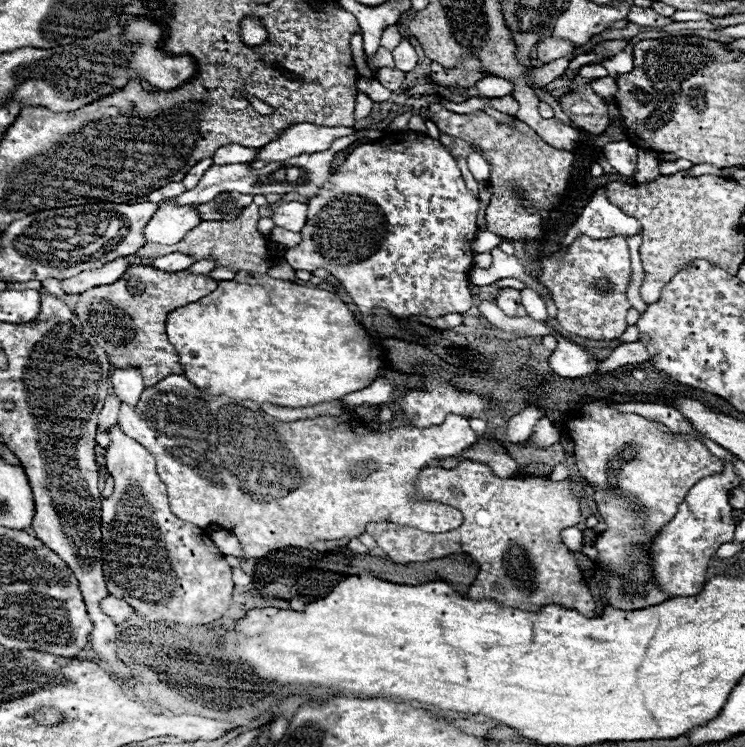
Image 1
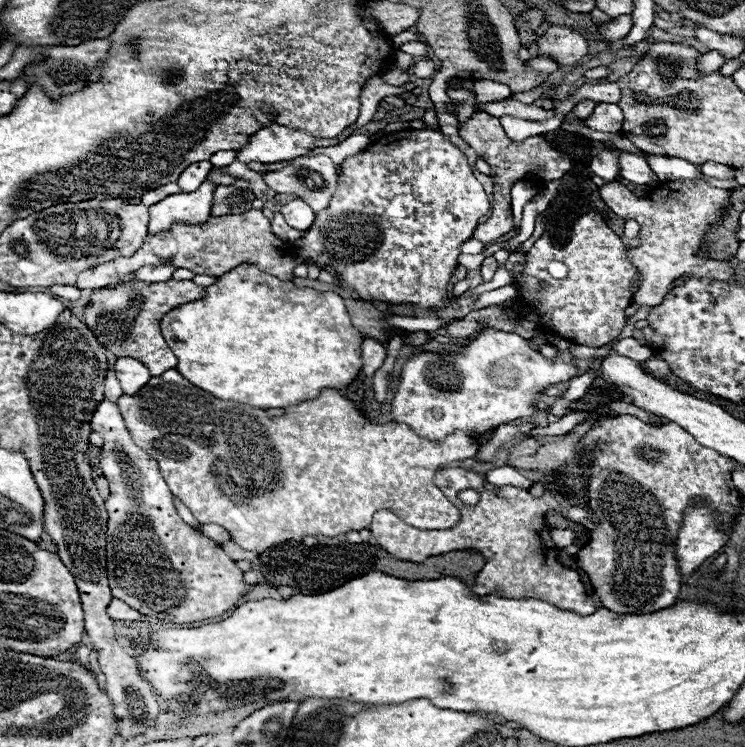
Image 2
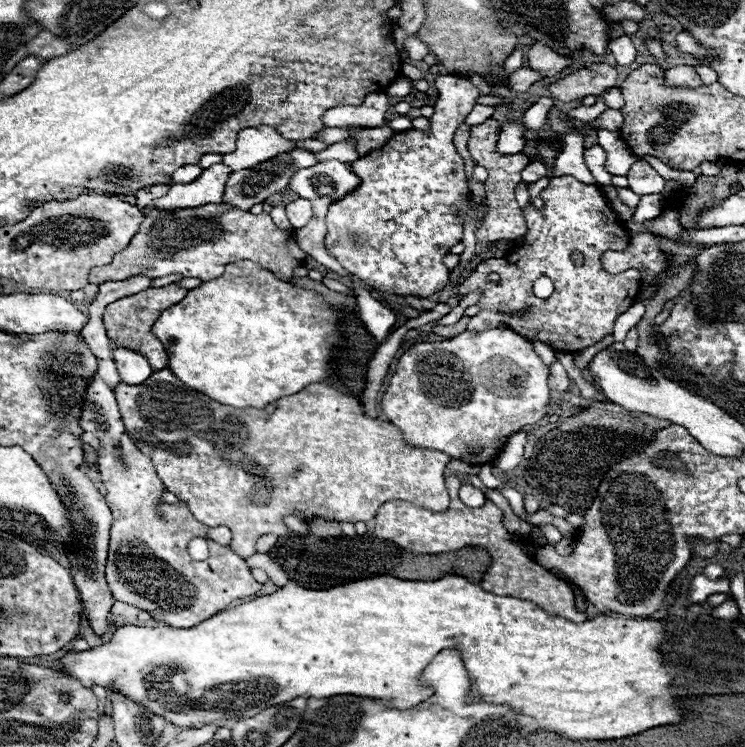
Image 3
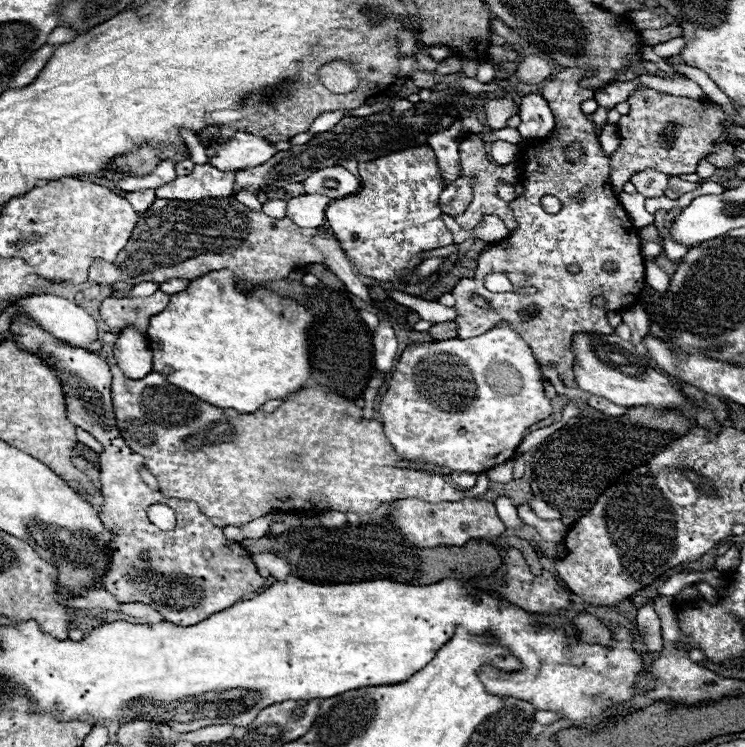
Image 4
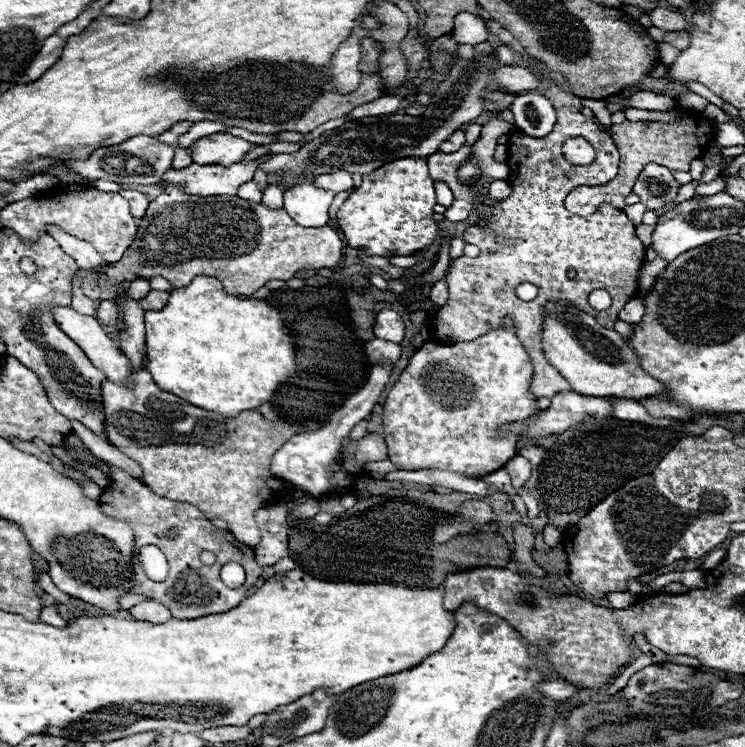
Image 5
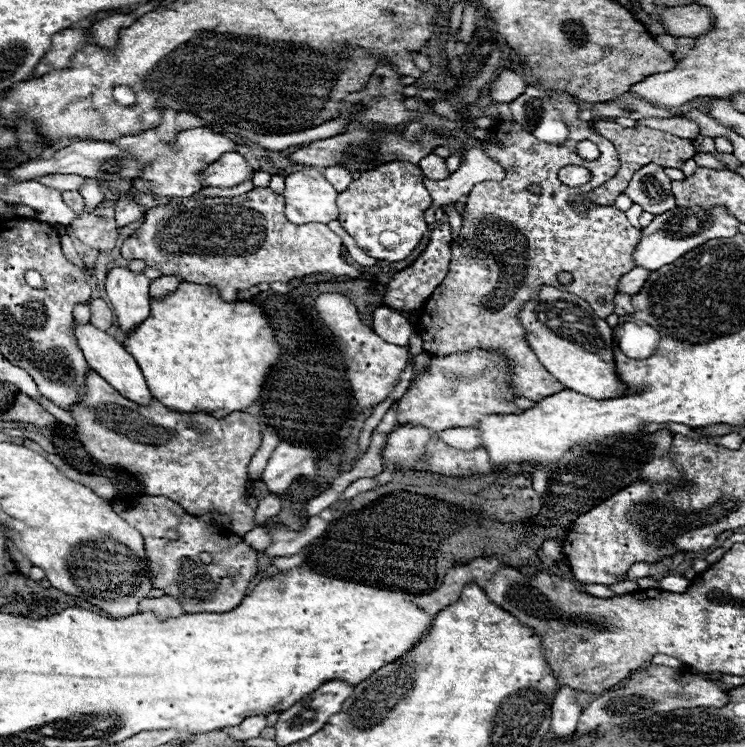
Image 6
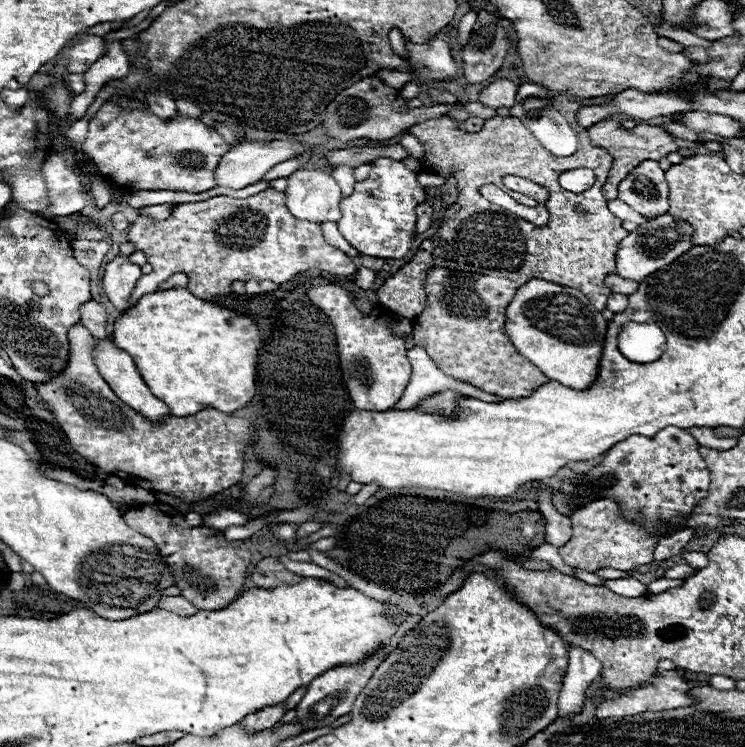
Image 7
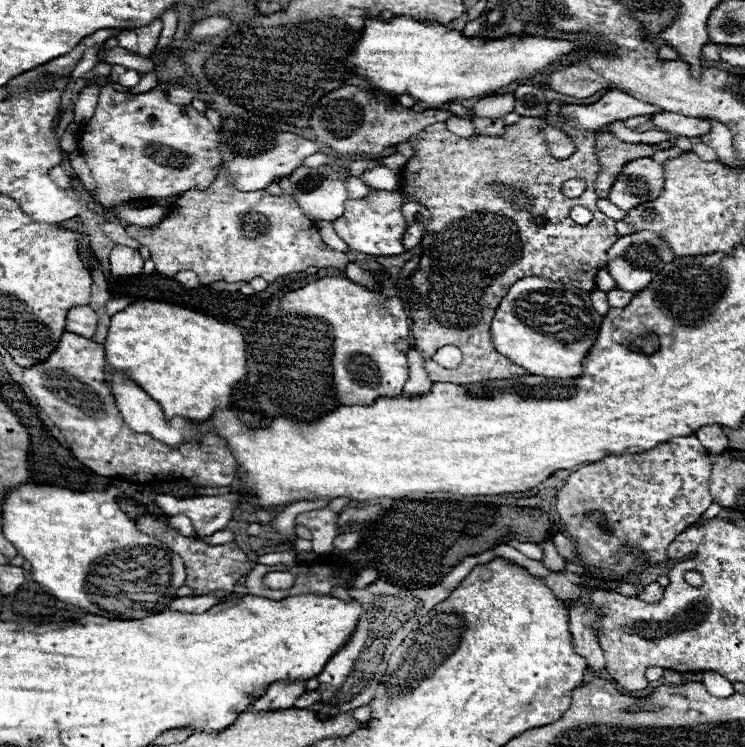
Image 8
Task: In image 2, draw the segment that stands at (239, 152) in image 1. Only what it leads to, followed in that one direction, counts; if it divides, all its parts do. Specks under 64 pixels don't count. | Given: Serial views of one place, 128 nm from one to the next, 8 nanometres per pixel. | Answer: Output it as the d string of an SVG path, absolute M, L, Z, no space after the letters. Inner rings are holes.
M220 150L220 152L216 152L216 154L210 158L212 166L218 166L218 168L224 168L224 166L232 164L234 160L236 160L236 152L234 152L234 150Z

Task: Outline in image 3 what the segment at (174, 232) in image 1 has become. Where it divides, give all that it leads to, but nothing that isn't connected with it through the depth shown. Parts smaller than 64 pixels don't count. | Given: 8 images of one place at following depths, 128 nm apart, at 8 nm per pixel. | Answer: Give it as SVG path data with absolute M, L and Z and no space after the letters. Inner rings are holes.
M214 164L206 168L200 178L190 184L172 184L170 192L162 198L152 200L142 214L146 216L150 210L180 210L180 208L196 208L204 204L220 204L224 194L224 184L232 172L224 164Z

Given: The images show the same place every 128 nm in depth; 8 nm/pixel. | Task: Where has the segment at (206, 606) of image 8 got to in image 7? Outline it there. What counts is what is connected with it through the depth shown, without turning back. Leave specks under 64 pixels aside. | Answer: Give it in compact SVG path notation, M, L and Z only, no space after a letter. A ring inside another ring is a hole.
M162 596L162 600L158 602L158 608L176 612L178 616L190 616L190 614L198 612L198 610L196 610L188 600L184 600L182 596Z

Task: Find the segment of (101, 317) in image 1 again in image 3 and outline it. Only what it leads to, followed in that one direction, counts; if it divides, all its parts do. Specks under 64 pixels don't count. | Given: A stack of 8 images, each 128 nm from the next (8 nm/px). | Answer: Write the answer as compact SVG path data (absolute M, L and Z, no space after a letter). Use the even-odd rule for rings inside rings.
M170 284L170 286L162 286L162 288L148 288L144 292L124 296L124 298L108 304L106 312L102 316L108 338L114 340L114 344L120 348L130 348L130 350L146 356L154 372L164 370L168 366L168 354L166 354L164 344L154 336L152 326L154 326L154 320L160 316L160 312L164 312L172 304L178 304L186 294L188 294L188 290L182 288L180 284Z

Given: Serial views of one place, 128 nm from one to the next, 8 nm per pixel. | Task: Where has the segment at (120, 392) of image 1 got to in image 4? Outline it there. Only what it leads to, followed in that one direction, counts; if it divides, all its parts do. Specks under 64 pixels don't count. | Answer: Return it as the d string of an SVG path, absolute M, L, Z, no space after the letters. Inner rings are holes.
M124 330L114 344L114 358L126 378L142 380L152 372L152 350L148 340L136 330Z

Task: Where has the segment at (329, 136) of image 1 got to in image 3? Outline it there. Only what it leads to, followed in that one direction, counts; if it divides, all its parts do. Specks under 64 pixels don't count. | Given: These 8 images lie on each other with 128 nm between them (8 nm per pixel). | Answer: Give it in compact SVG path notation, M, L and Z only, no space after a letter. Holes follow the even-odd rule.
M258 126L258 128L244 128L240 134L238 134L238 142L236 142L236 150L230 152L230 154L224 154L224 164L232 168L232 172L238 172L238 170L244 170L244 168L252 168L264 160L272 160L276 158L278 154L284 154L284 152L290 152L294 148L300 148L296 146L292 140L286 140L282 134L278 134L274 128L268 128L268 126Z

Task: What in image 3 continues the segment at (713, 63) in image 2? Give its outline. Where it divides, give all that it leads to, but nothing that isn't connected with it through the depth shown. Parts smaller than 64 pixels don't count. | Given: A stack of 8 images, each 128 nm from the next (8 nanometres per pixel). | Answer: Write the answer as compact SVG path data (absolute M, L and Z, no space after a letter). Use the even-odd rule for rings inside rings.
M680 64L680 66L666 70L664 82L670 86L688 86L688 88L702 86L700 76L696 74L696 66L686 66L686 64Z

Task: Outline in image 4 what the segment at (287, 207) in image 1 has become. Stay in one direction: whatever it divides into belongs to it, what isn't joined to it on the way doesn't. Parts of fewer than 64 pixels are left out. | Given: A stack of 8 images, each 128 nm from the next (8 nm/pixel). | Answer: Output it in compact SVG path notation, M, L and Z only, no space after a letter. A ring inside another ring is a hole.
M302 194L288 200L288 218L300 228L320 228L324 226L324 210L328 206L328 196Z

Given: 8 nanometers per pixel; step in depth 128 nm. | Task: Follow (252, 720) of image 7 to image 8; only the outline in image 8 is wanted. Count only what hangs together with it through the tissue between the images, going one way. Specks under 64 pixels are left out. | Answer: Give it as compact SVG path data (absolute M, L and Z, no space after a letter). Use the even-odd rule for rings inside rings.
M276 682L272 684L262 698L258 698L252 706L250 712L278 712L278 710L288 710L294 706L294 700L304 694L304 684L306 682Z

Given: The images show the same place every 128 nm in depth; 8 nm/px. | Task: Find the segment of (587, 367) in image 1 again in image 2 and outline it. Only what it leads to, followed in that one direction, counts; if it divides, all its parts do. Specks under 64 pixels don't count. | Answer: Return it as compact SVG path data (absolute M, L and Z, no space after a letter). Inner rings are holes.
M494 328L476 334L460 354L422 352L412 356L402 368L400 386L396 386L392 400L394 420L412 426L420 436L444 440L456 428L470 436L482 436L500 424L534 416L534 402L546 386L568 382L578 374L576 360L570 354L572 342L552 333L547 335L558 348L554 358L542 356L518 334Z

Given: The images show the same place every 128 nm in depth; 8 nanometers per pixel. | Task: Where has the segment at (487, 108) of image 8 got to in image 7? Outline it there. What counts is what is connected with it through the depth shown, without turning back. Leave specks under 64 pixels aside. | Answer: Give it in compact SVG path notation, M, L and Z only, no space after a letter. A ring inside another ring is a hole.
M496 80L494 84L488 84L482 92L480 92L480 102L484 102L486 106L492 108L512 108L512 104L516 102L516 92L518 92L518 84L514 84L512 80Z

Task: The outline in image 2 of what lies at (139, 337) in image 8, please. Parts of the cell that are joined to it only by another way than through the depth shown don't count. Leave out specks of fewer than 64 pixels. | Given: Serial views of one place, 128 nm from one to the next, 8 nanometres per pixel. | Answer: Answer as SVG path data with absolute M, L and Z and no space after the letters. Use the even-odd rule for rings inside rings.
M238 266L234 268L232 272L220 276L212 286L206 288L206 298L202 300L194 300L194 302L188 302L188 304L182 304L174 310L170 310L162 322L160 322L160 328L162 328L162 336L164 340L168 342L168 346L172 348L172 352L178 356L178 366L176 370L186 378L190 380L194 386L210 392L212 396L216 398L222 398L222 400L236 400L236 402L242 402L242 404L250 404L254 408L286 408L290 404L296 404L296 402L302 402L302 400L314 400L316 396L320 396L322 390L326 388L336 388L336 390L342 390L346 388L348 384L354 382L354 378L360 374L362 370L362 350L360 350L360 344L364 340L364 334L358 332L352 322L350 322L350 316L344 308L344 300L334 294L334 292L316 292L312 288L298 288L294 286L292 282L282 282L262 270L258 270L256 266Z

